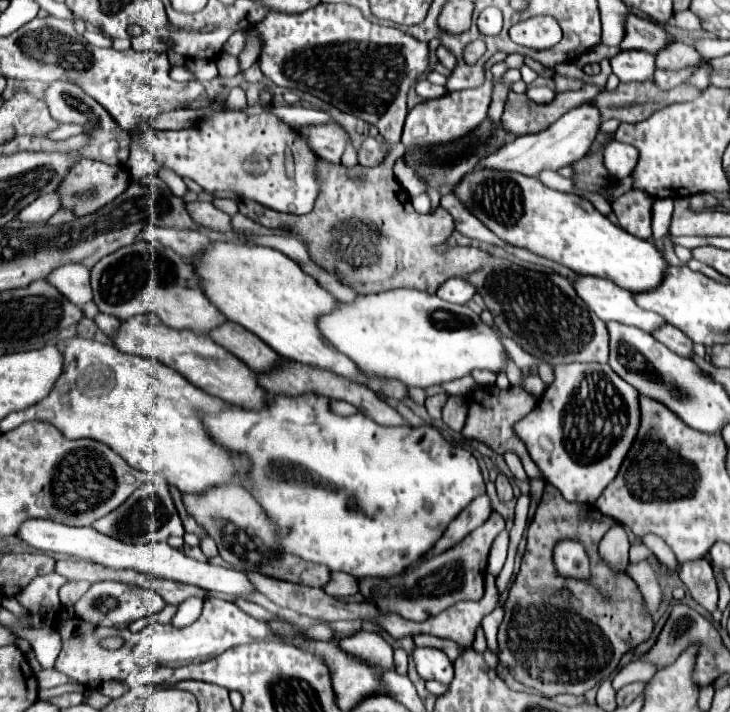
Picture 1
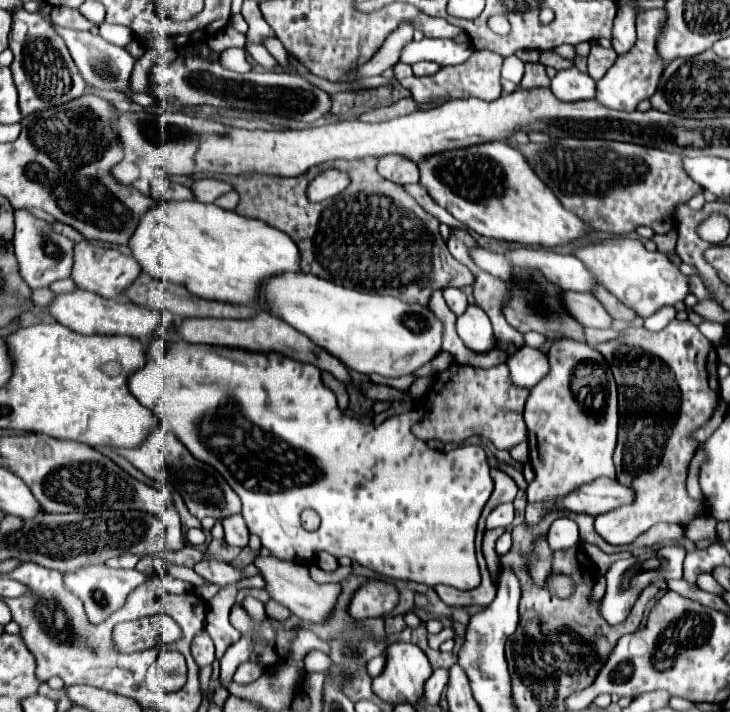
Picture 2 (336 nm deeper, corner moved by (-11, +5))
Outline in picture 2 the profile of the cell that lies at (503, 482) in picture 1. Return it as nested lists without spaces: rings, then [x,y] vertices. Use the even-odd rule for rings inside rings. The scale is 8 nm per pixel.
[[[504,503],[504,505],[496,507],[490,513],[490,517],[486,521],[486,527],[488,529],[494,529],[494,527],[510,527],[512,519],[514,519],[514,507],[512,507],[512,503]]]

